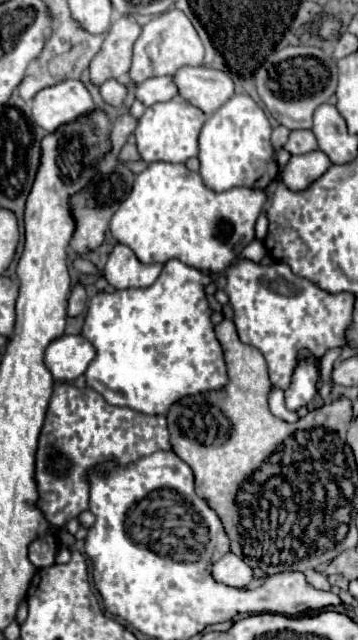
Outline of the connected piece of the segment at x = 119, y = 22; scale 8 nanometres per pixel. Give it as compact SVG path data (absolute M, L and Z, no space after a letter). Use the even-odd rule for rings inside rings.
M118 17L96 57L90 61L90 81L100 87L106 79L122 77L130 69L132 61L132 45L138 39L142 27L130 17Z

